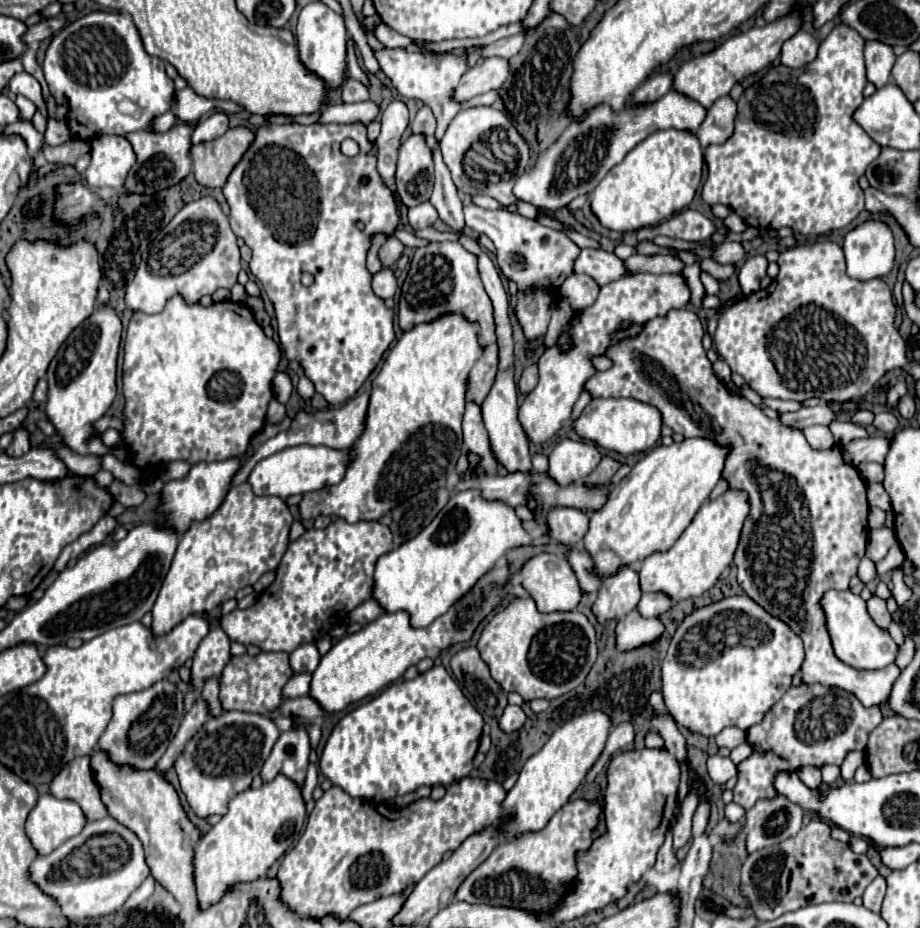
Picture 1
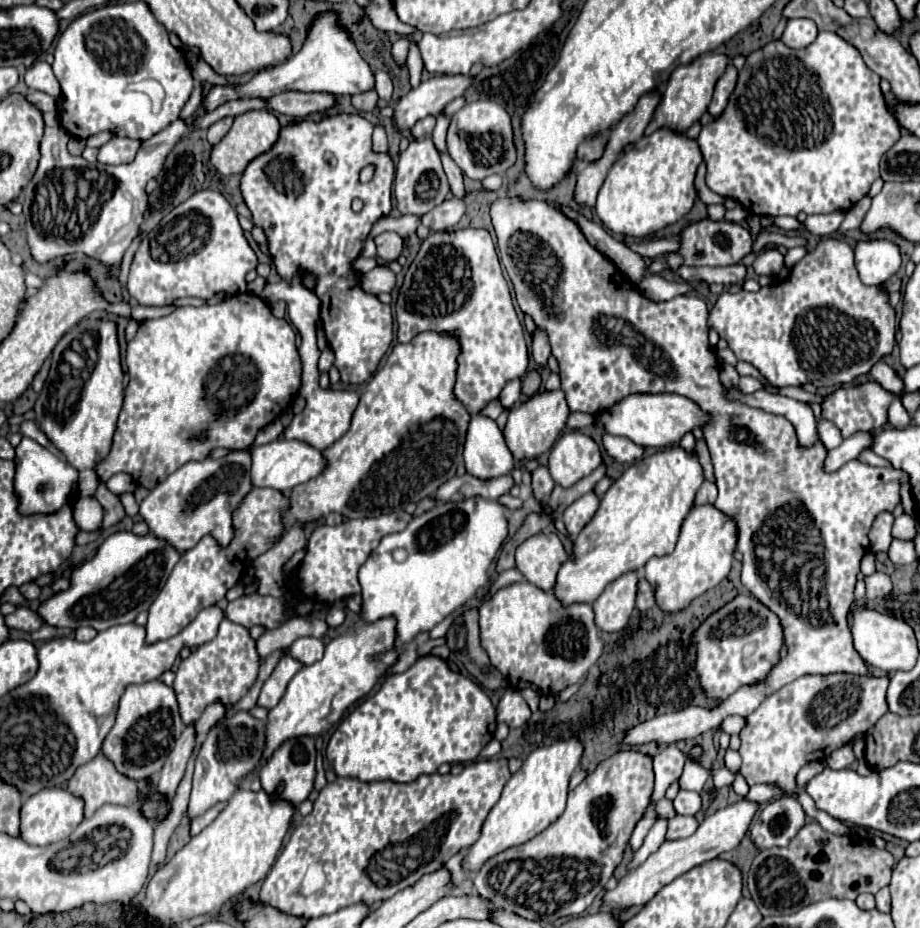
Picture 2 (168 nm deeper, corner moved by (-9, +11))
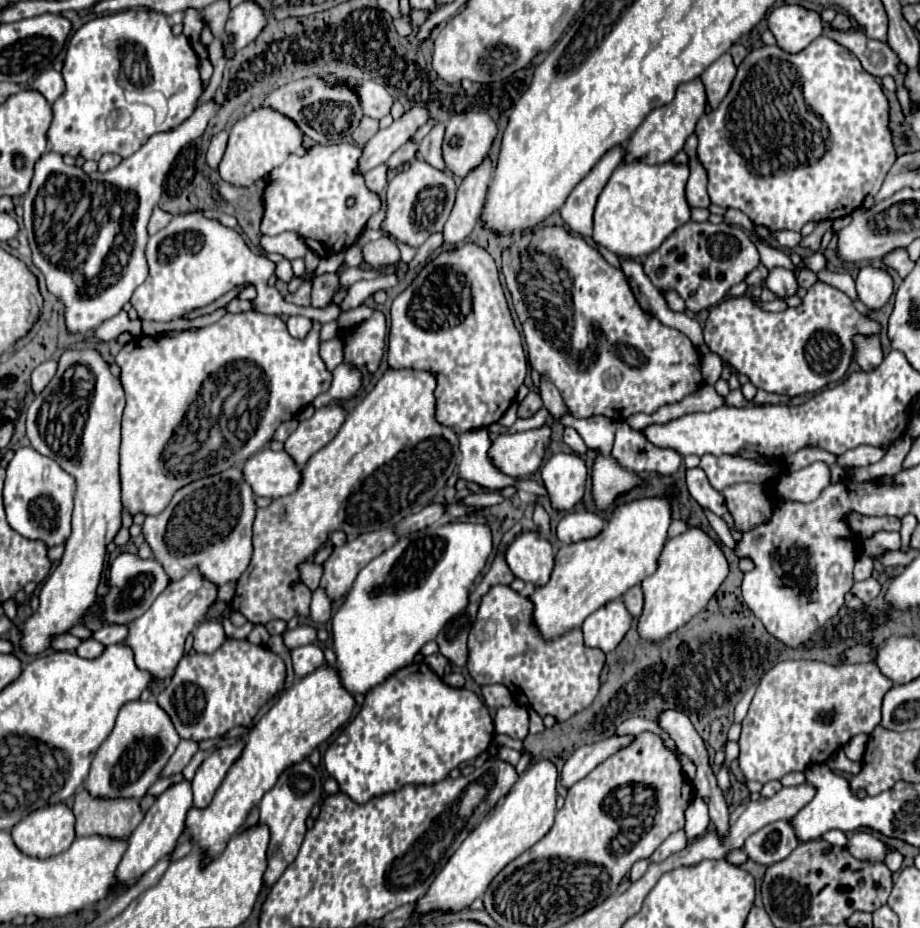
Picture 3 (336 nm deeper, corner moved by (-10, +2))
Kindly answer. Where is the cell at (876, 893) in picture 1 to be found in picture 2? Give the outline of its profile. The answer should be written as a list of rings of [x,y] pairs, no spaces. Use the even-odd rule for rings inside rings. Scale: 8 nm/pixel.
[[[881,888],[877,894],[875,894],[875,900],[877,900],[877,910],[879,912],[889,912],[891,910],[891,898],[889,898],[889,888]]]

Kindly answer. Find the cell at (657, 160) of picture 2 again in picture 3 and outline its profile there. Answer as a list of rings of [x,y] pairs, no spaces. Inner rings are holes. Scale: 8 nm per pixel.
[[[642,159],[620,163],[598,197],[594,241],[618,257],[644,257],[656,251],[670,233],[690,221],[690,205],[684,193],[688,177],[688,165],[678,165],[674,161],[660,165],[648,165]]]

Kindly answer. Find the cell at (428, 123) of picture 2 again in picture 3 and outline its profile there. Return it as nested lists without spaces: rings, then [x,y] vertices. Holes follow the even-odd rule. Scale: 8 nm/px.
[[[410,139],[406,145],[402,145],[402,147],[388,159],[388,167],[394,169],[394,167],[400,167],[402,163],[410,163],[410,161],[414,161],[416,153],[418,153],[418,141]]]

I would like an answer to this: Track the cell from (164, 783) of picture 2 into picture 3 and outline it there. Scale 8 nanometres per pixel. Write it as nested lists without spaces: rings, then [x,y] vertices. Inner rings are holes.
[[[183,780],[180,783],[174,783],[170,789],[166,789],[164,793],[160,793],[154,801],[154,805],[146,811],[142,823],[134,829],[134,833],[130,835],[130,845],[128,851],[124,853],[120,865],[118,865],[118,879],[126,885],[134,885],[150,867],[156,865],[158,859],[162,859],[166,853],[170,853],[170,849],[174,849],[176,839],[180,837],[182,829],[184,829],[184,821],[186,821],[186,813],[192,807],[193,794],[191,782]]]

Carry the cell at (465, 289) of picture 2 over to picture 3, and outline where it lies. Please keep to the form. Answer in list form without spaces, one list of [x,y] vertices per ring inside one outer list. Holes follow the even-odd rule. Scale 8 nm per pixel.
[[[464,243],[450,251],[442,251],[422,267],[416,279],[392,303],[388,365],[428,369],[438,377],[436,387],[436,419],[452,427],[458,435],[470,429],[490,427],[512,405],[518,387],[526,379],[528,359],[522,349],[522,337],[512,321],[496,263],[492,255],[476,245]]]

